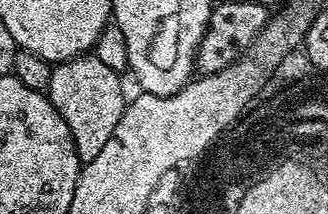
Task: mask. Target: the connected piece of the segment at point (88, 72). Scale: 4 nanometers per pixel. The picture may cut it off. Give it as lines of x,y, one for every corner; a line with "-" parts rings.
95,54
79,55
76,59
71,59
65,63
57,63
52,68
50,85
47,89
48,100
58,109
62,121
66,121
66,129
70,129
70,137
74,137
74,149
78,153
81,164
94,161
98,157
98,152
106,146
106,141
110,141
110,133
118,125
126,106
124,99
124,87
120,84
121,76
107,65
102,65
102,61
96,59

